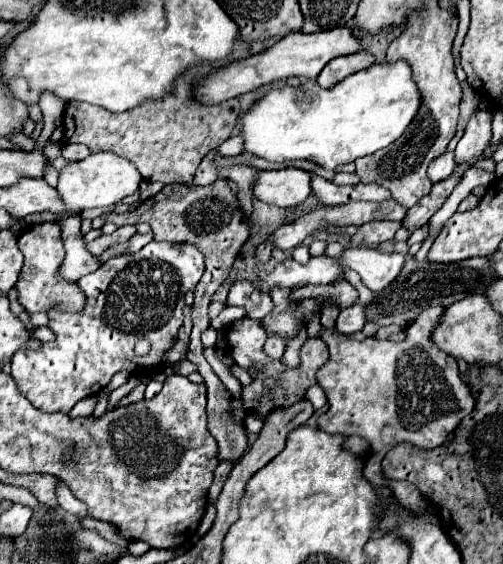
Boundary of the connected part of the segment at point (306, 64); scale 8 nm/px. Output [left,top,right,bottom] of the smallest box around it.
[195,26,363,104]

